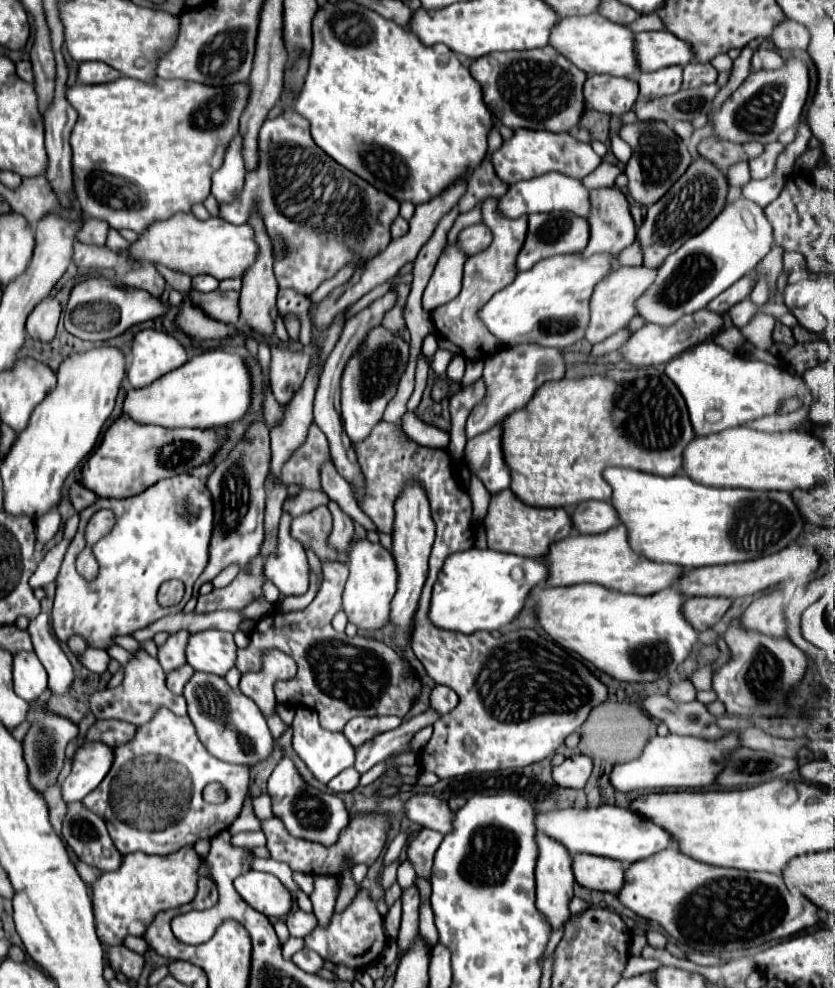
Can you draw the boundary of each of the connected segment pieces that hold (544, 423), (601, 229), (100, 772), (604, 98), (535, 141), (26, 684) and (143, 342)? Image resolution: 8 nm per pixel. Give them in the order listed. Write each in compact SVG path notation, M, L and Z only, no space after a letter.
M655 367L611 369L585 379L549 381L537 389L527 409L503 421L503 453L511 469L511 491L533 507L573 509L587 499L611 499L611 485L603 479L607 467L629 467L653 475L677 475L683 451L695 439L687 405L675 383Z
M615 187L609 189L593 189L591 191L591 217L589 217L589 227L591 227L591 239L587 247L581 251L581 257L591 257L595 253L607 253L611 257L617 257L625 247L629 247L635 237L637 229L633 223L633 217L629 213L629 203L621 191Z
M85 743L73 759L71 773L61 783L61 797L67 805L89 795L107 775L113 763L113 749L105 743Z
M591 75L585 81L585 101L607 115L625 115L633 109L639 95L637 81L625 77Z
M517 129L513 137L503 141L501 149L493 153L495 173L507 185L523 181L523 179L533 179L547 171L559 171L559 173L583 179L599 163L601 163L601 157L591 149L591 145L579 143L569 133L549 133L549 131L529 131L529 129Z
M35 653L13 655L13 685L15 693L33 703L47 689L47 673Z
M143 329L135 335L131 355L127 379L137 389L147 387L187 361L183 345L173 335L155 329Z

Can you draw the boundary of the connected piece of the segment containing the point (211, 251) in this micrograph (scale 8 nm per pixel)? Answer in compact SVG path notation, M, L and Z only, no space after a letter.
M177 213L167 221L153 223L139 239L131 245L129 255L137 261L145 263L161 263L175 271L183 271L187 275L207 273L213 275L217 281L243 277L245 269L257 261L259 249L255 241L255 229L245 225L231 225L219 217L209 217L207 221L195 219L191 213Z

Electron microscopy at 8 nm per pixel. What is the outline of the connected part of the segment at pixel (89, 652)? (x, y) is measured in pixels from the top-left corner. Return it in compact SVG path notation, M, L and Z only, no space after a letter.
M87 647L83 655L77 655L79 663L83 667L87 667L93 673L103 673L107 671L107 663L109 663L109 655L105 649L97 649L97 647Z

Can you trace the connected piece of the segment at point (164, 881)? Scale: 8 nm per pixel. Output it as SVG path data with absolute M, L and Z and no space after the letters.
M193 847L179 849L171 855L145 855L129 853L123 857L123 863L113 873L101 873L99 879L91 885L93 895L93 913L97 923L99 941L107 947L123 945L125 937L145 935L151 921L157 913L187 905L197 893L197 869L201 859Z

